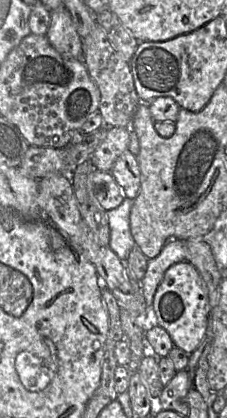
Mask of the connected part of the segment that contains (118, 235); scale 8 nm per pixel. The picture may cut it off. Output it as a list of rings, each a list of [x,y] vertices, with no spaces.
[[[125,197],[117,208],[106,211],[110,229],[109,247],[122,261],[126,261],[130,251],[137,246],[130,231],[132,204],[133,200]]]

